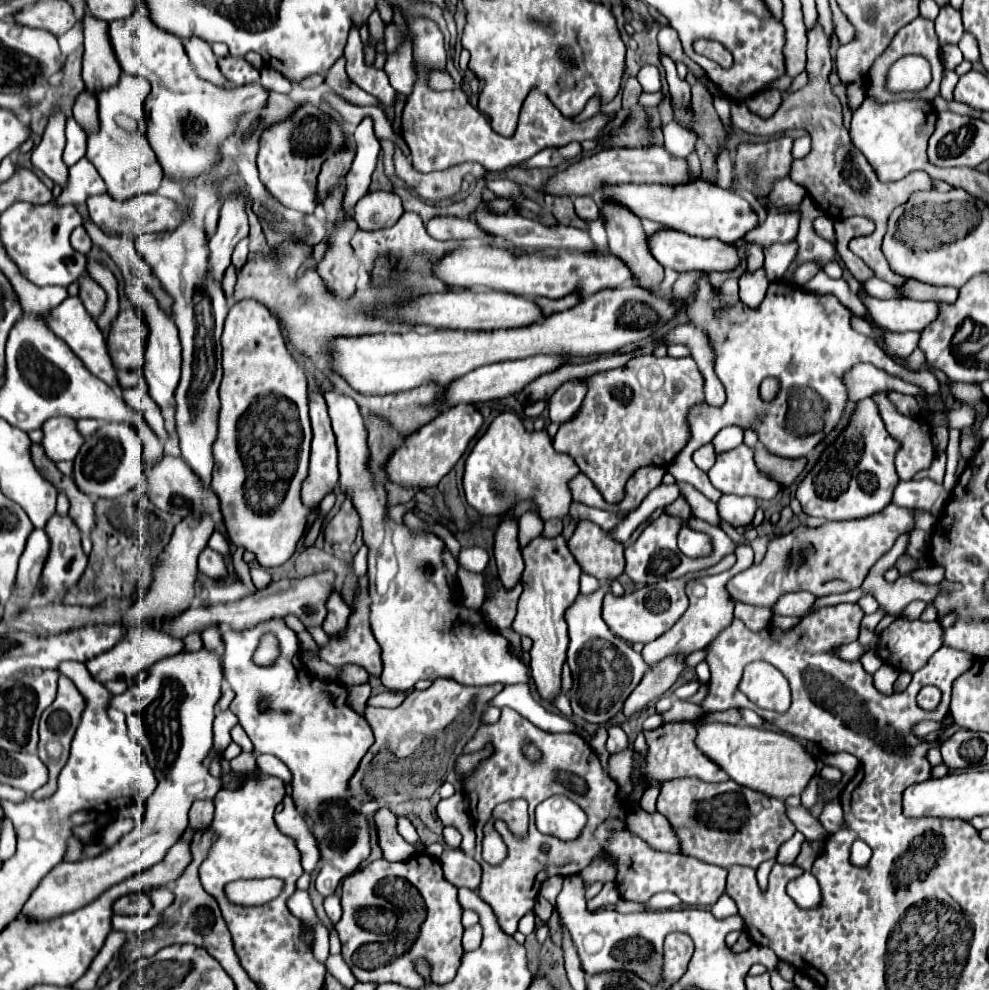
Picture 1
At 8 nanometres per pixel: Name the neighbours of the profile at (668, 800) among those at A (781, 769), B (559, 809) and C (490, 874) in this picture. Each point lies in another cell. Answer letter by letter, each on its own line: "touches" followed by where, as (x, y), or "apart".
A: touches (755, 789)
B: apart
C: touches (705, 861)

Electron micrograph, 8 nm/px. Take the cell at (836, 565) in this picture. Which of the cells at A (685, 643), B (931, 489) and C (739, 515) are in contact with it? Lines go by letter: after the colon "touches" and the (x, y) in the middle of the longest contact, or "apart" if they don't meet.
A: touches (731, 578)
B: touches (902, 506)
C: apart

